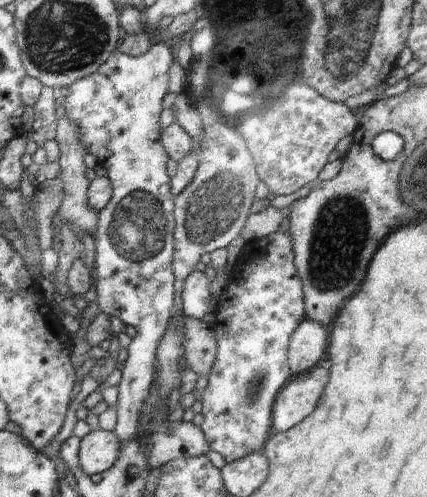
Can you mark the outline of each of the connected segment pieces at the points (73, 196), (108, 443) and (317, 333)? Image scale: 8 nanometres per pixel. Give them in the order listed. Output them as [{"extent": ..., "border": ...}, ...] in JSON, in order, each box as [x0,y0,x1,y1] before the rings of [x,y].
[{"extent":[57,114,99,236],"border":[[[60,114],[57,122],[57,142],[60,148],[59,164],[62,168],[61,180],[63,180],[63,188],[65,188],[65,198],[61,204],[61,216],[65,220],[71,220],[74,227],[80,231],[86,231],[89,235],[93,236],[97,232],[97,222],[99,222],[99,212],[93,210],[93,206],[89,206],[87,200],[87,191],[90,188],[91,181],[87,180],[87,166],[83,162],[83,156],[88,153],[85,149],[85,144],[81,140],[81,132],[79,126],[67,118],[64,114]]]},{"extent":[79,429,121,479],"border":[[[102,429],[90,432],[79,446],[80,469],[87,476],[99,479],[117,464],[121,451],[121,440],[115,432]]]},{"extent":[287,319,328,377],"border":[[[303,319],[291,334],[287,347],[287,364],[291,377],[309,370],[317,364],[325,364],[328,331],[313,320]]]}]

